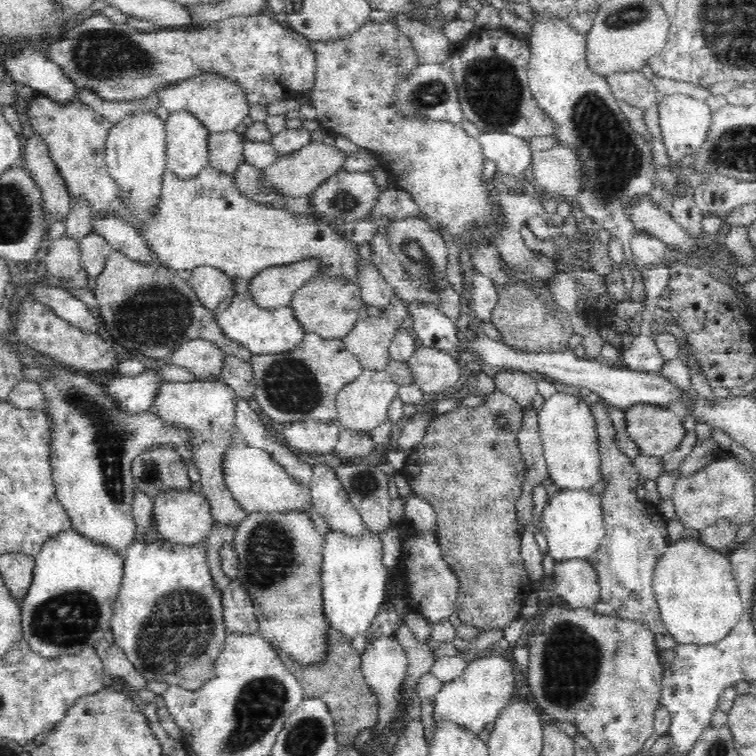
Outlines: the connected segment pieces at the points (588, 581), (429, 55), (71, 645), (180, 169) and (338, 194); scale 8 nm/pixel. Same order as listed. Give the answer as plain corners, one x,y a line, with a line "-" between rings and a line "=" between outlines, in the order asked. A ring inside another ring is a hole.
587,558
556,559
553,578
556,592
569,607
592,608
600,601
597,572
=
394,16
401,29
413,37
419,48
420,64
446,63
449,54
449,40
442,32
425,28
419,22
403,16
=
70,528
50,535
35,559
32,586
21,606
23,636
37,652
45,656
82,652
87,646
100,647
104,632
110,628
115,602
123,583
125,553
110,543
92,539
=
190,109
169,111
165,122
165,166
180,177
194,176
204,165
209,164
209,130
=
342,168
337,174
330,176
318,189
313,190
312,195
315,196
316,209
322,215
341,216
352,220
370,217
385,190
370,170
351,171

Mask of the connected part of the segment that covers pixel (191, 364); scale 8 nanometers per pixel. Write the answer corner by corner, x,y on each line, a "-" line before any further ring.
195,338
183,342
168,359
172,364
187,368
197,378
213,378
220,374
222,353
216,342

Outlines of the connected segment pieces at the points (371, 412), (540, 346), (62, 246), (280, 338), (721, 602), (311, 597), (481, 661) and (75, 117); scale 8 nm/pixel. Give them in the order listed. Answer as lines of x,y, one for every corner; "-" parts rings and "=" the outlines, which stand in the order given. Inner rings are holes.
363,369
356,380
349,381
336,395
337,418
342,427
374,431
382,427
387,418
388,406
398,394
398,384
384,370
=
502,259
506,284
498,288
491,322
504,336
505,344
522,351
564,351
571,348
575,335
572,332
570,314
560,306
550,290
550,278
544,278
530,267
510,265
=
66,235
50,237
45,258
47,272
58,277
76,274
81,266
80,240
=
250,288
244,292
231,292
228,299
228,304
218,314
220,327
232,339
244,343
251,353
284,352
294,348
307,333
296,317
296,309
292,303
274,308
264,307
256,303
=
685,532
680,540
664,547
652,571
651,589
665,631
680,644
714,644
722,640
743,611
727,555
706,545
694,532
=
284,509
280,512
251,513
249,518
240,527
236,528
233,538
233,543
236,547
236,551
238,551
240,559
240,574
238,574
238,577
242,579
242,584
246,586
248,593
250,593
250,597
252,597
253,609
257,618
257,632
266,638
266,640
269,640
278,653
288,655
292,661
304,666
323,663
330,657
328,630
330,630
332,626
330,626
330,621
324,610
323,590
321,586
321,548
322,543
324,542
324,536
322,536
314,526
307,510
=
500,654
474,656
464,665
458,676
443,683
436,696
435,715
448,716
464,726
480,733
484,725
492,722
506,701
518,690
518,676
515,662
=
37,93
27,111
32,128
48,141
50,155
56,160
71,196
86,195
93,212
109,210
109,204
121,188
108,169
106,160
107,130
111,122
76,95
59,101

